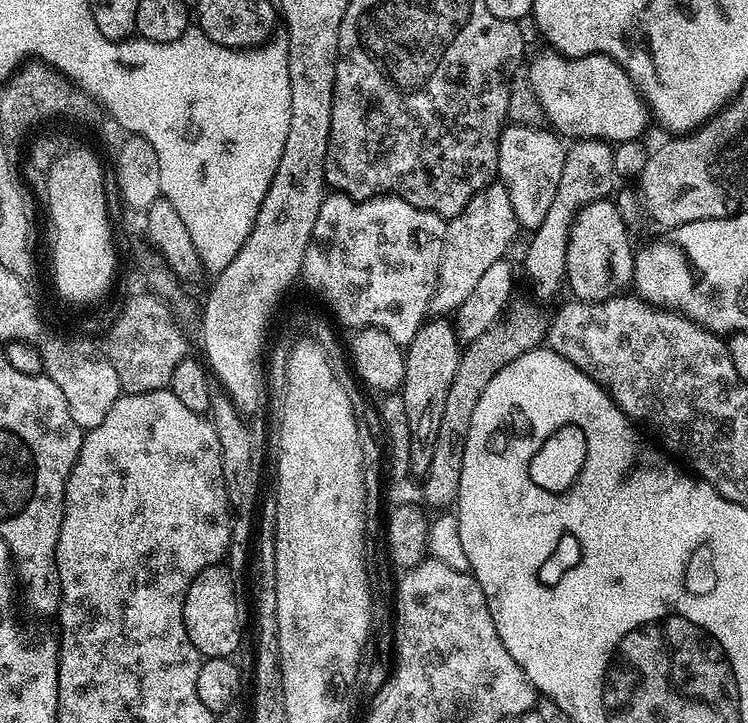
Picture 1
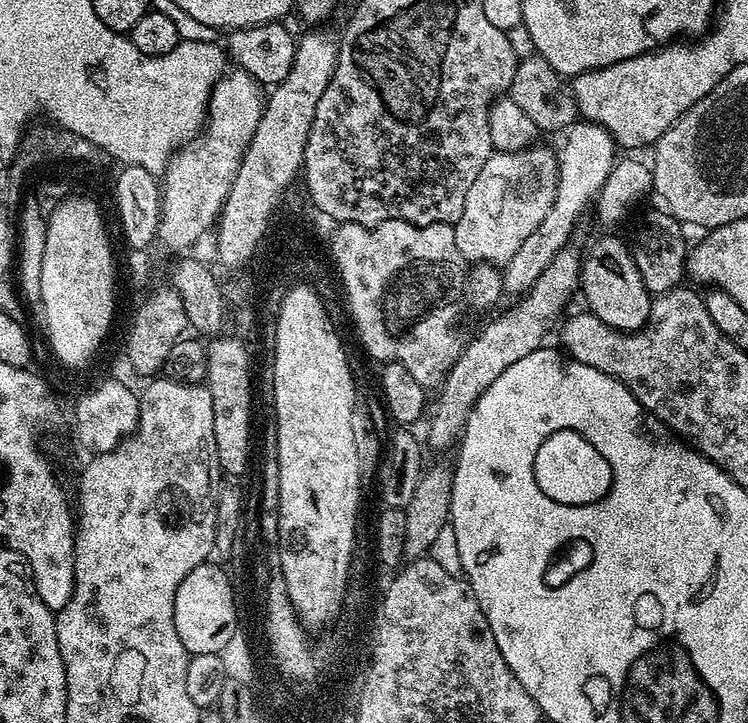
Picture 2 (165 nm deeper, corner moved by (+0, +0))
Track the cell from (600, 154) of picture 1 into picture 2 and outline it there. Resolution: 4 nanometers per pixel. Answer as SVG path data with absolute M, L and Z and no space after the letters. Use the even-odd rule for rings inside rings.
M569 246L563 248L558 254L554 254L554 260L550 262L550 266L546 266L546 270L542 270L538 282L534 282L534 286L528 289L526 295L517 299L520 301L513 308L506 309L497 320L490 321L469 344L467 341L461 347L460 355L457 356L452 367L444 373L444 379L438 385L440 393L436 396L436 406L433 410L431 407L430 410L432 418L428 422L428 440L426 436L426 444L429 449L432 447L434 451L440 452L443 448L450 447L452 443L453 447L463 437L464 427L468 425L468 419L478 402L478 398L492 385L494 378L498 378L498 374L502 374L502 370L514 366L514 362L519 362L520 359L526 358L526 354L530 354L534 350L541 348L545 341L547 341L544 339L547 338L548 331L552 328L552 323L556 319L559 321L565 315L564 307L571 302L572 295L577 295L580 287L582 256L581 253L576 253L574 248Z

